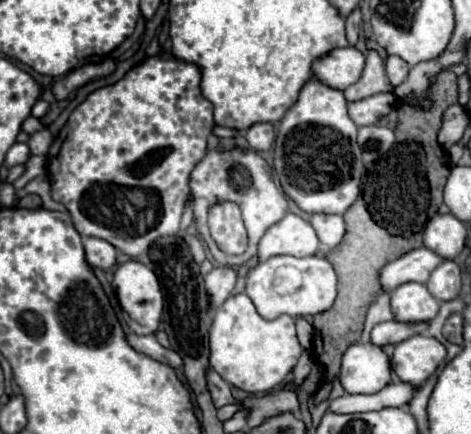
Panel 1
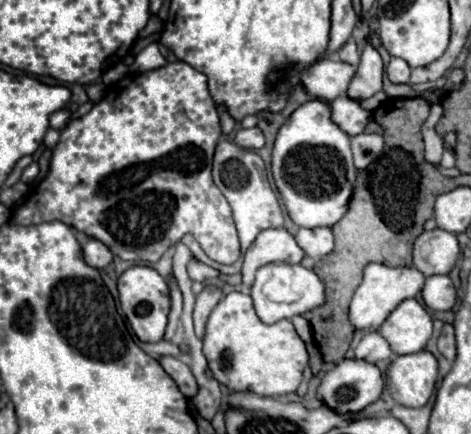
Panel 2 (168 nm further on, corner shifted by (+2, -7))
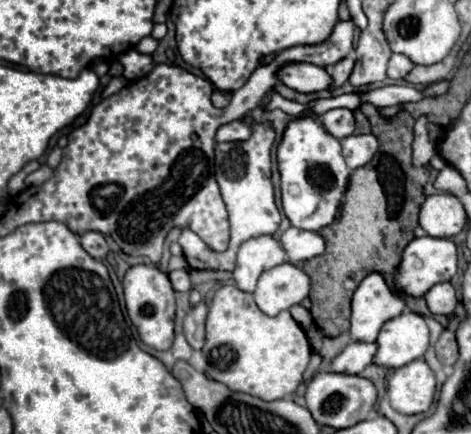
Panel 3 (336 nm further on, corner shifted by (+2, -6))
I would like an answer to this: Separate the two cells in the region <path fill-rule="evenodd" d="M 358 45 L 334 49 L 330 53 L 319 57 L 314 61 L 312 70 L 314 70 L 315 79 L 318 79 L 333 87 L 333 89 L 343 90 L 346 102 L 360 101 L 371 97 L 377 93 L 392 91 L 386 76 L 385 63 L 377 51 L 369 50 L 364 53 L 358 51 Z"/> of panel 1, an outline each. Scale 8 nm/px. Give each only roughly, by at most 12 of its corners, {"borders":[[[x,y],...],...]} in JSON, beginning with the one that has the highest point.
{"borders":[[[358,45],[314,61],[315,79],[346,90],[363,73]],[[377,51],[365,53],[363,73],[343,90],[346,102],[392,91]]]}

